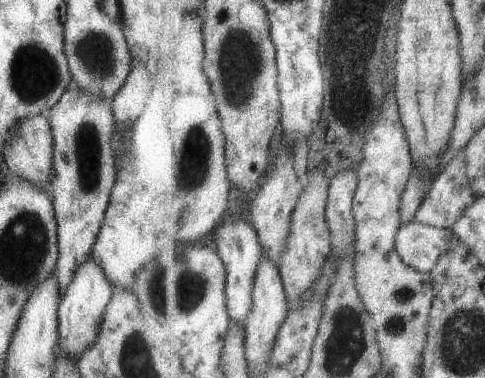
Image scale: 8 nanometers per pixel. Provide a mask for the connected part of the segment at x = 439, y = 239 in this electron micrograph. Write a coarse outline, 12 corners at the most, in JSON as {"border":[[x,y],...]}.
{"border":[[413,220],[398,229],[405,264],[431,273],[454,236]]}

